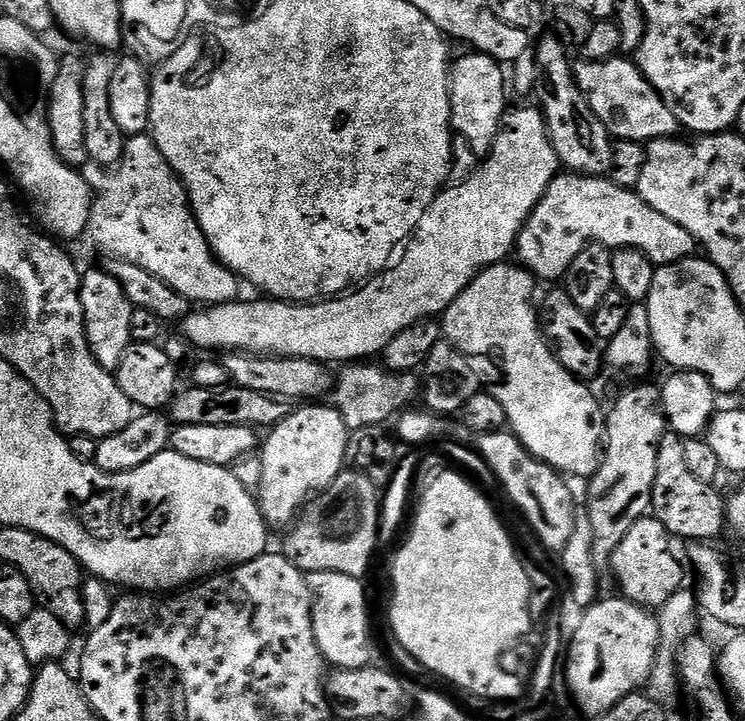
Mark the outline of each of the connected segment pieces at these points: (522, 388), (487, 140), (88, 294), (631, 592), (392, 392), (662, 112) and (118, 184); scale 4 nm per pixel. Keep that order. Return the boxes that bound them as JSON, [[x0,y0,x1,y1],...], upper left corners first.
[[442,263,606,478],[448,54,506,154],[80,268,134,370],[610,514,684,610],[330,362,418,430],[574,54,681,144],[82,135,241,306]]

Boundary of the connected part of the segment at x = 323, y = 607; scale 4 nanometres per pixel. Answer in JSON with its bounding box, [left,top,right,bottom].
[307,572,373,669]

